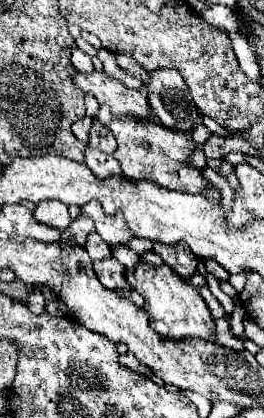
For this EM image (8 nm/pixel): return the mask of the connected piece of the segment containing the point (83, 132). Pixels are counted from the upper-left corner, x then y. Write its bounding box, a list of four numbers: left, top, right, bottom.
[72,117,92,143]

